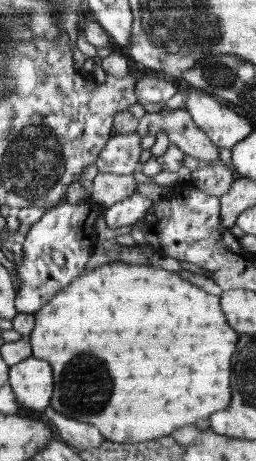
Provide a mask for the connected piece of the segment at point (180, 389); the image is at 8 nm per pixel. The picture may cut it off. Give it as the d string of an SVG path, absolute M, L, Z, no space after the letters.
M120 261L103 264L72 279L68 287L60 289L46 305L34 312L34 317L36 325L28 336L32 354L35 359L46 361L54 367L54 390L50 397L50 406L69 419L96 426L107 441L133 444L170 436L170 433L180 427L194 425L200 419L208 420L216 411L225 411L232 401L232 355L236 351L239 333L226 320L226 314L220 306L220 296L208 294L201 287L183 279L178 272Z

